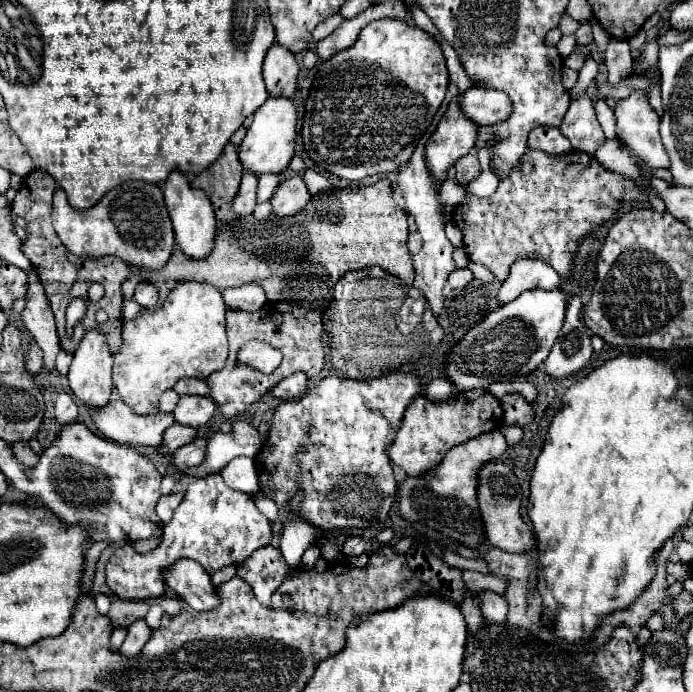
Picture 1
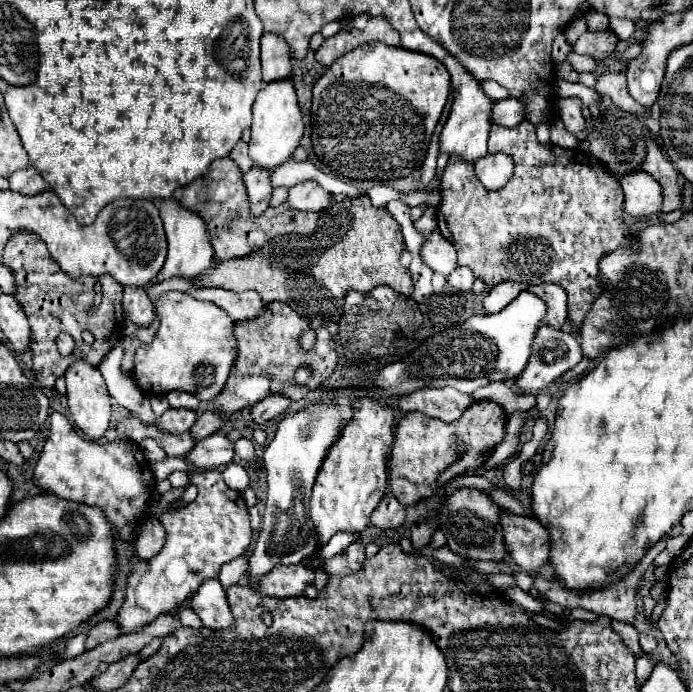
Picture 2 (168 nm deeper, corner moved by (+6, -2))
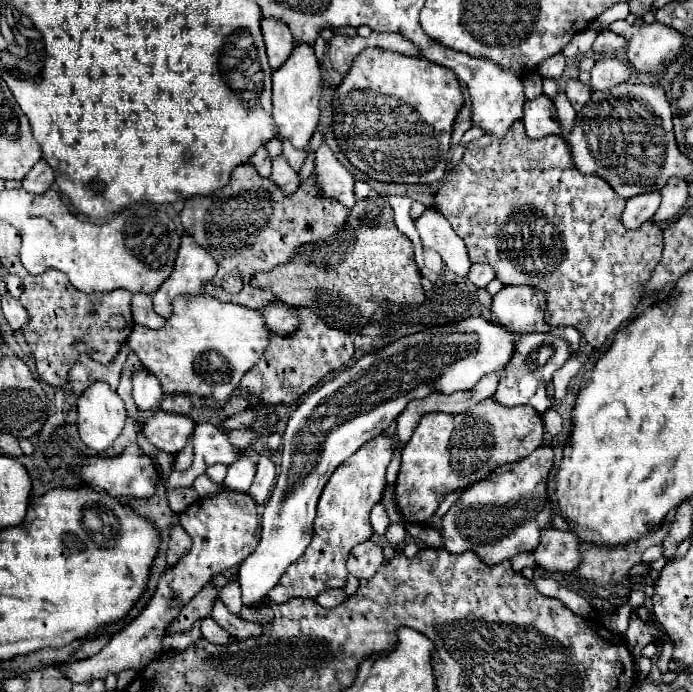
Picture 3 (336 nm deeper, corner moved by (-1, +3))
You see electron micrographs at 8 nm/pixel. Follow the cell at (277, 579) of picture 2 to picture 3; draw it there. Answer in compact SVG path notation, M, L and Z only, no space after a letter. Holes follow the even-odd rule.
M378 435L372 441L364 443L348 461L344 461L336 469L336 473L326 483L322 497L318 501L318 511L316 511L316 519L314 519L314 537L312 537L306 553L294 565L290 565L290 569L286 569L284 577L280 577L278 585L268 593L270 603L278 605L278 603L286 603L288 599L294 599L294 597L316 599L326 589L336 589L336 587L346 585L346 577L348 577L346 559L348 559L350 551L358 543L368 541L374 535L372 525L370 525L370 509L382 499L384 485L386 485L386 467L392 461L392 455L394 455L394 439L388 435Z

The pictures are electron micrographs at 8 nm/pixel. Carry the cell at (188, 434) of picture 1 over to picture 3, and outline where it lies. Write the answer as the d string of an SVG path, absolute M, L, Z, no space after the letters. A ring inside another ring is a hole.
M234 395L224 407L222 407L222 413L224 415L236 415L236 413L240 413L240 411L244 411L246 407L250 407L252 405L252 399L248 399L248 397L244 397L244 395Z

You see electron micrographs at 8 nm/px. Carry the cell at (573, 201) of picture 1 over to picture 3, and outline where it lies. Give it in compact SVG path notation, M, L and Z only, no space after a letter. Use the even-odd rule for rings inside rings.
M516 121L500 141L496 141L496 137L484 135L484 137L474 139L472 143L468 143L468 149L466 149L462 161L458 165L454 165L454 169L444 177L440 189L438 189L436 197L434 197L434 209L438 213L442 213L450 221L452 229L464 239L472 263L488 263L488 265L492 265L494 271L496 271L496 279L500 279L504 285L532 285L532 287L538 287L540 291L544 291L548 325L550 327L562 327L562 325L576 327L580 331L580 335L586 339L586 343L592 345L594 349L600 349L602 343L608 339L608 335L614 333L622 323L626 323L632 317L636 305L640 303L642 287L648 281L648 277L652 273L652 267L656 267L660 257L662 257L662 229L656 223L650 223L650 221L644 223L636 231L626 229L622 225L622 221L620 221L624 205L626 205L626 201L622 197L618 197L610 189L610 185L606 181L602 181L596 175L582 175L574 167L570 151L566 147L566 143L560 141L560 137L530 139L530 137L526 137L522 121Z

